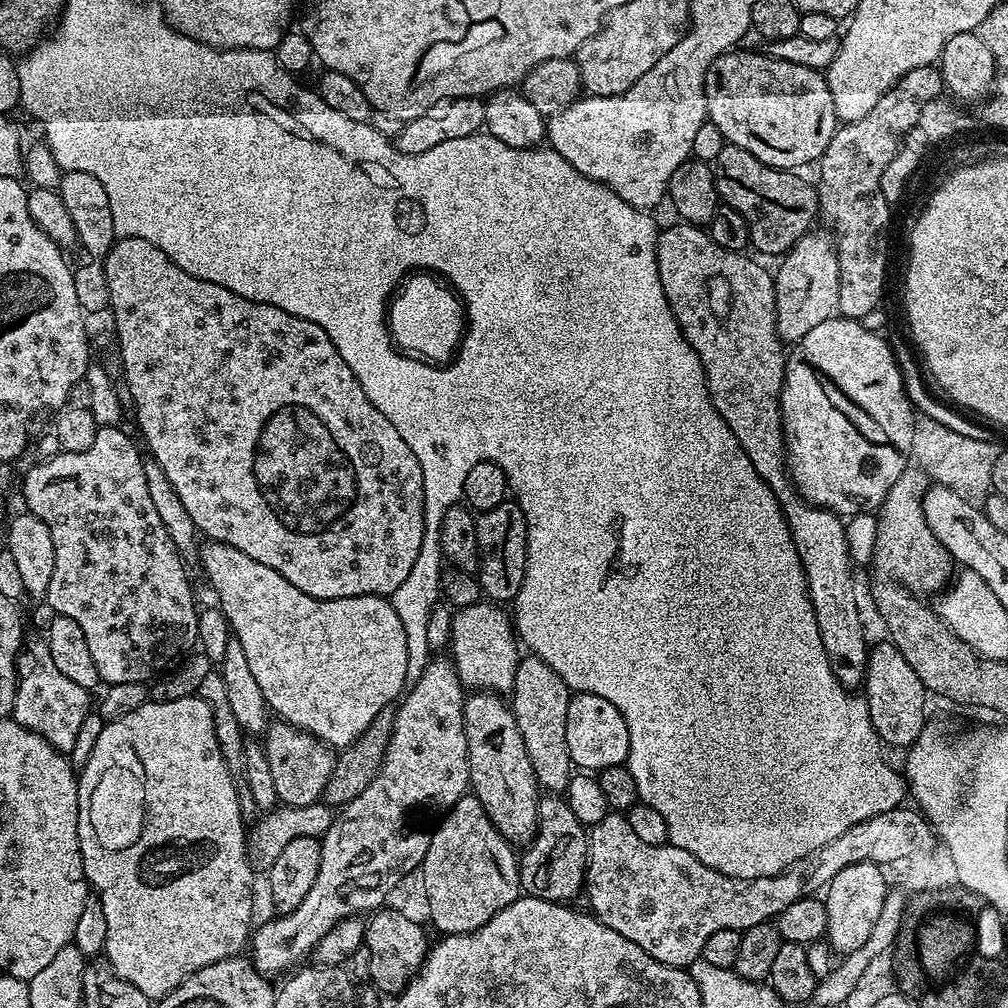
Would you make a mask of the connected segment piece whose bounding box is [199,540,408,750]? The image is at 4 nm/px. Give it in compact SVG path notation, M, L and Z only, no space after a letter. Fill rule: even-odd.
M208 540L200 549L199 567L204 568L212 588L216 591L215 603L224 611L228 619L228 625L232 627L232 635L238 642L242 642L242 650L246 653L246 659L250 665L250 671L254 673L254 682L258 682L262 689L262 698L266 698L269 709L276 712L285 724L293 724L296 728L306 730L314 734L323 744L327 744L333 750L351 748L352 743L359 738L382 714L382 710L395 705L401 699L405 691L408 679L406 678L406 666L408 665L408 643L406 642L406 630L402 630L402 618L394 610L391 599L383 596L355 596L354 598L338 598L337 600L319 600L310 598L310 594L302 594L298 586L290 586L278 570L270 570L270 566L262 566L262 562L254 562L250 554L242 554L242 550L234 550L234 546L223 544L217 540Z

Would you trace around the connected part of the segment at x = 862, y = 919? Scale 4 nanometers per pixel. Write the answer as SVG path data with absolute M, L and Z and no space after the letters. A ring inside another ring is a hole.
M854 862L846 870L834 874L828 883L822 899L826 906L826 940L833 953L847 954L866 946L866 938L877 925L878 914L882 911L883 899L886 898L887 882L884 879L885 869L879 864Z

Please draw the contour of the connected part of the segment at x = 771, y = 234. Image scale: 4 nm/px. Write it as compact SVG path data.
M725 143L714 161L714 171L721 201L746 218L751 247L756 247L761 257L783 257L808 235L815 225L812 223L818 220L820 198L813 185L811 188L795 171L771 168L766 162L754 158L754 154L742 150L742 146Z

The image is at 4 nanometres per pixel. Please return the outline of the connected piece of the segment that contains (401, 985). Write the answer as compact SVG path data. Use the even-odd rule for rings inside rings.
M381 907L367 917L363 947L366 952L368 948L368 972L373 980L371 983L381 993L399 994L423 967L424 960L428 957L430 939L428 940L427 934L420 929L418 921L411 920L404 912L395 912L388 907Z

